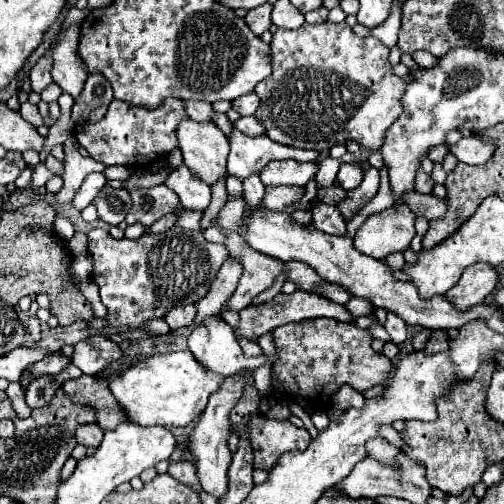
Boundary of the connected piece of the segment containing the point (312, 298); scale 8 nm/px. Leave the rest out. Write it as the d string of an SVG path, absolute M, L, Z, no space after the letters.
M297 290L295 294L283 294L279 292L273 300L265 302L263 310L255 310L253 306L249 306L247 310L241 310L239 312L239 326L237 326L237 334L241 336L247 336L249 340L257 340L261 334L267 334L271 330L275 330L277 326L283 326L283 324L289 324L289 322L301 322L301 320L307 320L307 318L319 318L319 316L329 316L329 318L335 318L339 322L353 322L353 314L341 306L341 304L335 304L327 298L317 298L315 294L311 292L305 292L305 290Z

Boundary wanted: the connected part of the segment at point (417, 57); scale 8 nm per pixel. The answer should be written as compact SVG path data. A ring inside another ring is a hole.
M425 50L413 52L413 54L411 54L411 58L413 58L413 62L415 62L417 66L421 66L421 68L429 68L429 66L433 64L433 60L435 60L435 56L433 56L433 54L429 54L429 52L425 52Z

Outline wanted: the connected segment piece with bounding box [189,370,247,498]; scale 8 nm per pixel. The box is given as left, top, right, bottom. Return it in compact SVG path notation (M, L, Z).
M241 370L241 372L227 376L223 380L219 390L209 396L209 404L203 410L195 430L189 436L189 442L191 442L189 448L191 448L191 454L197 458L197 476L201 480L201 486L203 486L205 492L209 492L217 498L221 498L227 492L227 470L229 470L229 464L231 464L231 452L229 452L229 446L227 446L227 440L229 440L229 434L231 434L229 414L243 394L245 374L247 374L247 370Z

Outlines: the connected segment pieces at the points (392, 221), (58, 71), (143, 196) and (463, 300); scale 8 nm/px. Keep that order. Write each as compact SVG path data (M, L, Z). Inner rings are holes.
M399 206L395 214L375 214L363 222L355 234L355 248L367 256L383 260L393 252L403 252L415 236L415 214L407 206Z
M73 22L65 28L65 32L59 32L59 42L53 46L53 66L51 66L53 82L59 84L63 92L69 92L73 98L77 98L79 90L83 88L83 82L87 80L87 70L83 70L83 62L79 62L77 56L77 40L79 40L79 24Z
M165 184L153 186L153 188L143 188L131 192L133 198L133 208L127 214L125 222L135 224L141 222L145 226L151 226L165 214L173 212L179 206L179 198L173 190L169 190Z
M487 264L469 266L463 272L463 278L445 294L445 298L455 304L457 310L469 310L483 300L497 288L497 270Z

